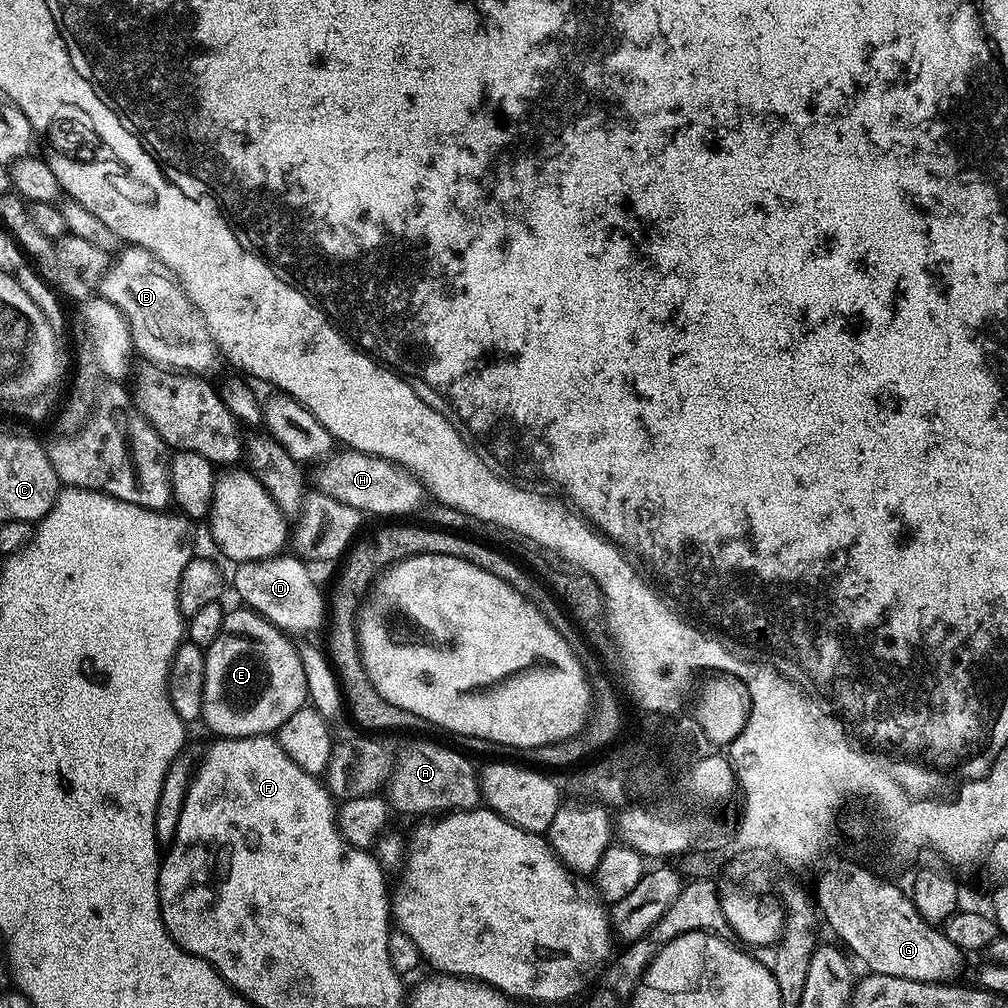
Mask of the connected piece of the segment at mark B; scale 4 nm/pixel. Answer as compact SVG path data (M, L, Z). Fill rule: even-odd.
M124 246L119 249L119 256L120 260L113 259L104 271L98 292L106 302L118 306L128 319L135 351L164 370L207 373L207 368L218 360L218 349L202 314L196 304L190 302L175 276L166 271L148 248Z

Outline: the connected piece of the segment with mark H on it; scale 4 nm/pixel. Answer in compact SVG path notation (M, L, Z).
M355 450L333 451L323 462L317 463L315 491L324 496L354 506L361 514L368 512L372 516L384 518L404 518L420 504L426 493L420 482L400 465L384 460L380 456L371 456Z

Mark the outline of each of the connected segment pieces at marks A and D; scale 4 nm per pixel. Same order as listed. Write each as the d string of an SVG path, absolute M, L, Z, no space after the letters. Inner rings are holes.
M412 740L394 756L386 781L386 799L393 809L408 816L423 812L447 814L453 810L475 808L481 803L477 765L472 765L460 752L431 744L428 740Z
M288 554L270 559L251 560L235 567L234 584L249 609L260 613L281 631L312 634L326 620L326 600L312 578L308 567L299 557Z

